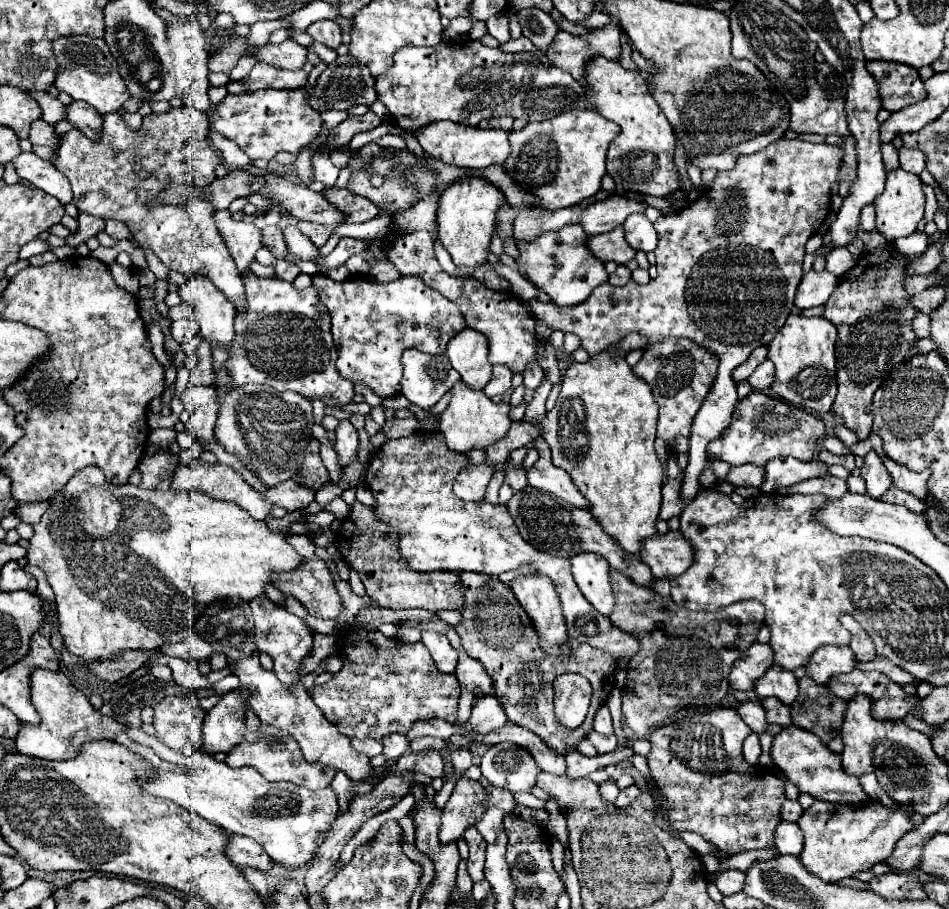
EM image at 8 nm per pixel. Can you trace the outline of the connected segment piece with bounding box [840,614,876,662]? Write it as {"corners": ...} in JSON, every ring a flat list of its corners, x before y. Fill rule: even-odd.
{"corners":[[848,614,840,616,840,622,842,622,842,626,848,628,850,634,852,634,850,648,852,648,852,652,856,654,856,658,858,658,860,662,870,662,870,660,874,660,874,658,876,658,874,644,872,644,872,638,864,632,864,628,862,628,852,616,848,616]]}

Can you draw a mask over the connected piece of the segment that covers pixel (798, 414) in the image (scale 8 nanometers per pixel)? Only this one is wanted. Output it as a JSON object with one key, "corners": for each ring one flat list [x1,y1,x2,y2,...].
{"corners":[[750,392,746,398,738,400,732,414,732,424,722,432,720,438,708,444,708,456,728,462,730,466,756,464,766,466,772,458,792,456,796,460,812,460,818,452,818,440,824,436,824,424,818,426,818,418,812,414,788,406,764,392]]}

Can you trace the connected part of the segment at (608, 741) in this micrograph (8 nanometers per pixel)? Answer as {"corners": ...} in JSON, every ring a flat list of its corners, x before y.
{"corners":[[590,732,590,736,588,736,588,740,596,746,596,750,600,752,600,754,604,754,604,752,612,752,612,750,616,750,616,736,614,734,610,734,610,736,602,736,602,734,598,734,598,732]]}

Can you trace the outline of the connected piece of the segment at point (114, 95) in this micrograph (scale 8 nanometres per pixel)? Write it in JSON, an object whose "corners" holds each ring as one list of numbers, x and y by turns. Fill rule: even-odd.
{"corners":[[68,36,54,40,54,52,56,60,60,64,56,88,60,92,66,92,72,100,84,100,100,114,112,114,122,108,126,100,130,100,130,92,126,90,126,84,122,76,118,74,118,62,114,60,110,48,104,40,96,40,90,36]]}

